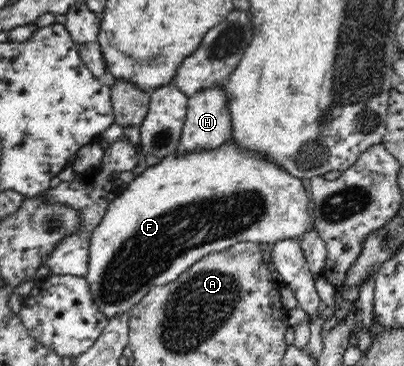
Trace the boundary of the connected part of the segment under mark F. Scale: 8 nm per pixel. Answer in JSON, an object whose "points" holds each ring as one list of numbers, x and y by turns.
{"points":[[230,139,216,150,201,150,200,152,187,154,186,156,175,156,173,154,161,158,158,165,148,167,143,175,136,177,134,181,131,181,128,186,125,186,119,192,112,203,109,204,105,215,101,219,101,223,93,229,89,243,88,269,85,274,85,280,87,280,89,290,91,290,91,296,93,296,93,303,97,305,97,310,102,315,105,315,108,320,113,319,113,317,123,317,123,315,129,313,130,309,147,295,147,292,152,287,164,286,175,281,183,272,186,272,192,265,200,262,209,254,223,251,225,248,246,241,270,247,275,242,284,239,299,238,312,225,310,212,311,201,307,197,307,191,303,187,301,180,292,177,289,173,277,167,277,164,273,164,273,162,265,160,265,158,259,158,253,152,241,150]]}

